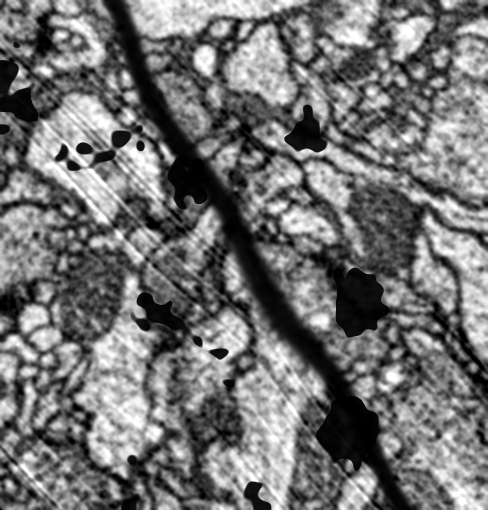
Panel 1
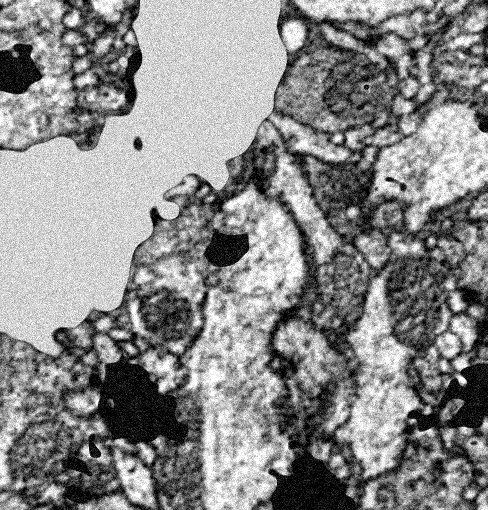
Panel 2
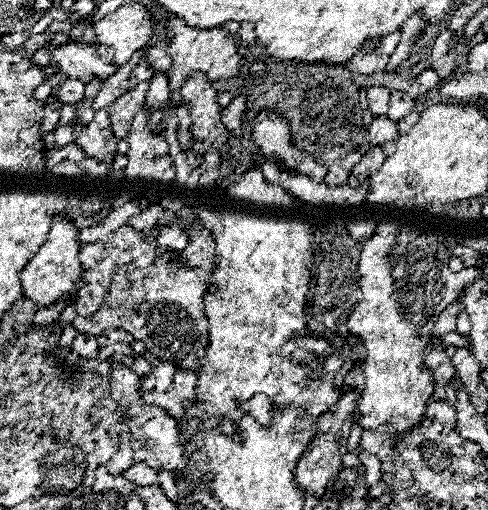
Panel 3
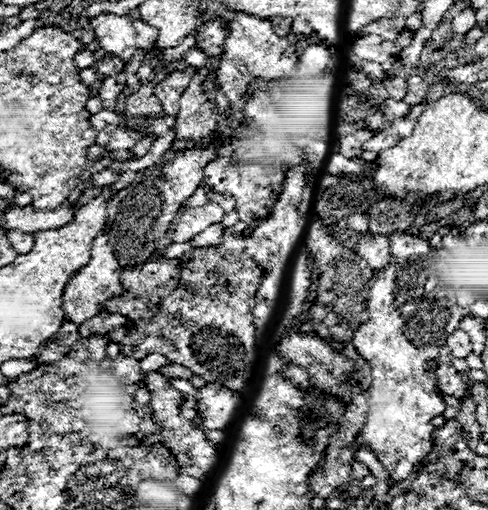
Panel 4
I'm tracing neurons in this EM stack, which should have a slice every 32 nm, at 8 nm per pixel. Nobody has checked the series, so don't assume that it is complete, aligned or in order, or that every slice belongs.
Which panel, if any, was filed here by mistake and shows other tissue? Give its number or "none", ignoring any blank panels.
none

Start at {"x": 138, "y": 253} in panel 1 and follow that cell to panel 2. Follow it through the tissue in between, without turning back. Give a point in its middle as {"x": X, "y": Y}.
{"x": 371, "y": 244}

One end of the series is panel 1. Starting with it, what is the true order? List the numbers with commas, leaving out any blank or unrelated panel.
1, 2, 4, 3

